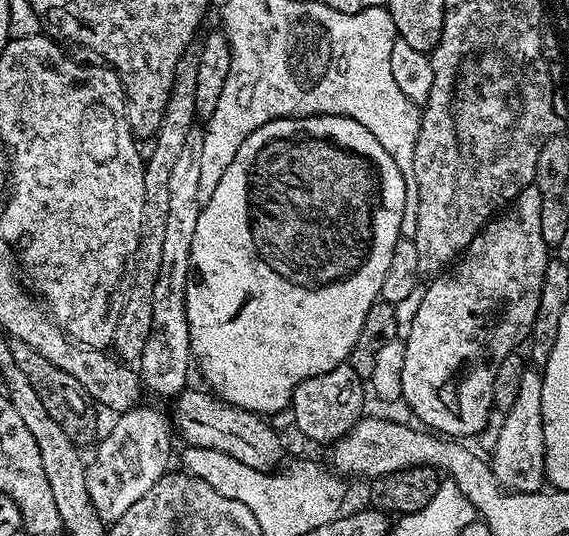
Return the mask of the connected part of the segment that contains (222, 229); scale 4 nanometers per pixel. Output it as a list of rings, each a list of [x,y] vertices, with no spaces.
[[[288,116],[269,120],[249,135],[243,146],[239,146],[239,154],[235,154],[231,166],[227,166],[223,178],[219,178],[215,194],[202,203],[195,239],[191,242],[191,275],[185,299],[196,371],[197,368],[201,371],[202,378],[210,384],[206,385],[220,399],[258,414],[281,412],[284,408],[286,411],[299,382],[315,378],[315,374],[327,374],[327,370],[335,370],[335,366],[348,361],[359,338],[359,330],[363,330],[363,318],[367,318],[367,310],[371,310],[381,295],[383,278],[387,278],[387,269],[391,266],[391,254],[403,236],[405,184],[407,188],[406,173],[401,172],[399,166],[395,166],[395,158],[379,146],[375,134],[371,134],[367,126],[359,126],[359,122],[346,116]]]

